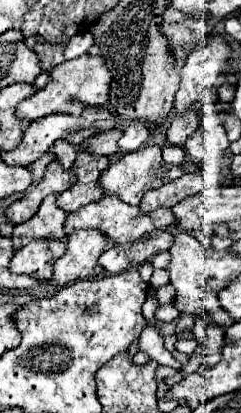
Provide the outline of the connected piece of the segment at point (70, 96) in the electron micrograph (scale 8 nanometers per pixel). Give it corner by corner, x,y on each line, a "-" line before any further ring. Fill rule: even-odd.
83,54
79,58
65,60
51,70
51,80
47,82
47,86
43,90
33,94
29,100
21,102
21,106
17,108
17,114
21,114
21,118
29,118
33,122
37,118
43,118
47,114
55,114
55,112
81,114
79,102
89,104
89,106
103,106
109,102
111,78
113,78
113,74
109,72
105,58
101,58
99,54
95,54
95,56
-
71,100
75,100
77,104
71,104

